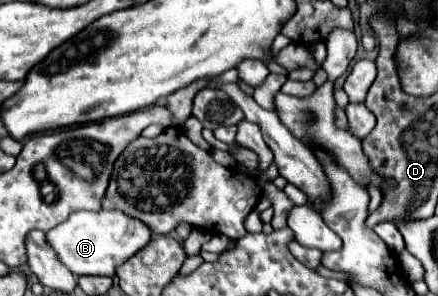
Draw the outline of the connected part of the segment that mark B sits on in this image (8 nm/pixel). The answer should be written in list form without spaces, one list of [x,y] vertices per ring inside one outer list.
[[[101,209],[101,211],[77,211],[71,213],[67,221],[63,221],[61,225],[57,225],[55,229],[51,229],[47,233],[47,241],[53,245],[53,249],[59,255],[59,261],[65,263],[65,267],[73,273],[73,275],[107,275],[113,277],[115,271],[121,263],[125,263],[133,253],[137,253],[139,249],[143,249],[153,237],[153,231],[149,229],[149,225],[145,225],[143,221],[137,221],[133,217],[129,217],[127,213],[121,213],[119,209]]]

